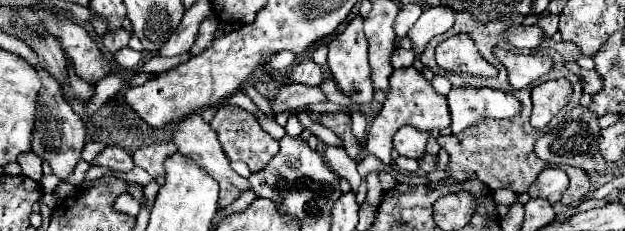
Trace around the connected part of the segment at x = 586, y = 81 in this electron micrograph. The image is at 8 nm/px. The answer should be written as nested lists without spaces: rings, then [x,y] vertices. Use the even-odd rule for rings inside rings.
[[[593,70],[593,72],[581,72],[581,76],[579,76],[581,80],[583,80],[583,90],[587,92],[587,94],[591,94],[591,96],[595,96],[595,94],[599,94],[601,92],[601,88],[603,88],[603,80],[601,80],[601,76]]]

